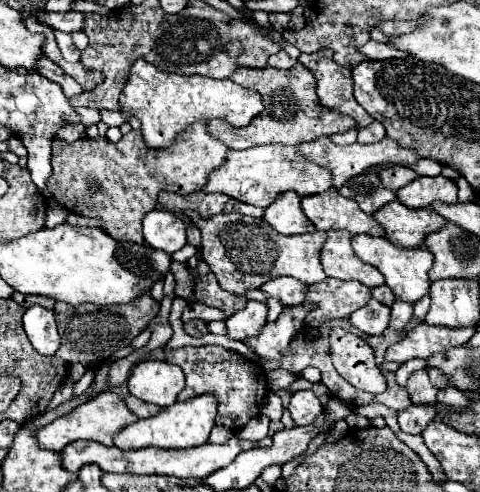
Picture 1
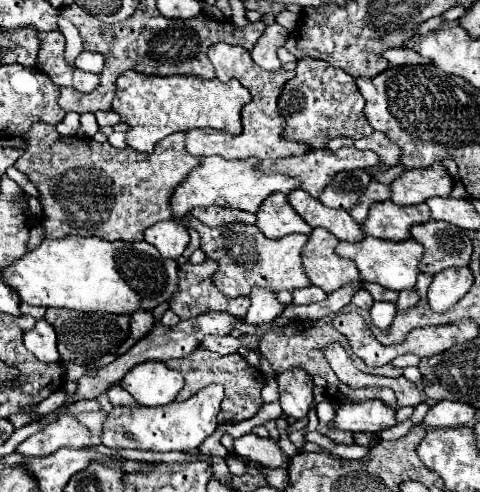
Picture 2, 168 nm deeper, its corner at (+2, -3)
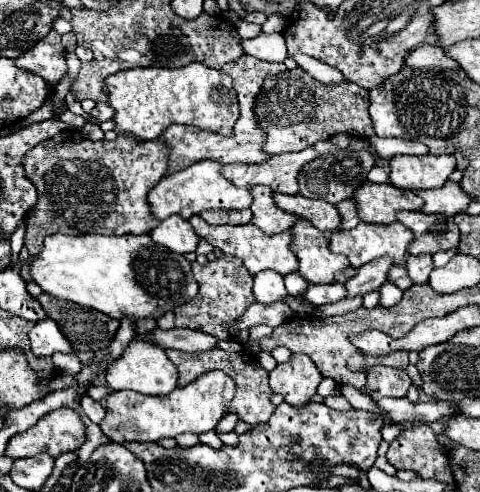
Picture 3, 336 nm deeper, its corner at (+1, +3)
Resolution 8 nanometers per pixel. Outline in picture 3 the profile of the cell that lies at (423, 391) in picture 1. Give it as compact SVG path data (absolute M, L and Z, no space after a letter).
M373 366L367 370L367 394L371 398L403 398L409 386L411 378L405 370L389 366Z

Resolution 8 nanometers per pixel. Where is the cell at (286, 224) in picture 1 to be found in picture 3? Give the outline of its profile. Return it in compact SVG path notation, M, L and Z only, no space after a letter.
M253 186L253 224L259 226L265 234L279 234L291 230L293 224L299 220L297 214L281 210L273 202L273 190L267 186Z

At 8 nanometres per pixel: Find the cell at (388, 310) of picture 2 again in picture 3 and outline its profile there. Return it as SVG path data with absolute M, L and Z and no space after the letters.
M385 282L377 292L379 292L379 300L381 300L381 306L383 306L383 308L395 306L395 304L401 300L401 296L403 296L403 292L401 292L397 286L389 284L389 282Z

